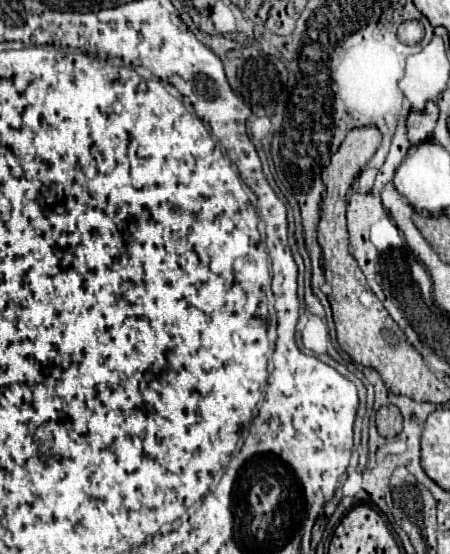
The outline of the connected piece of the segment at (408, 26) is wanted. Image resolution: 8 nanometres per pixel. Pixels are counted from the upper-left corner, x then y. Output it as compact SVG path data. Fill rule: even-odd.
M404 21L398 27L398 39L406 45L416 45L424 39L424 27L420 21Z

